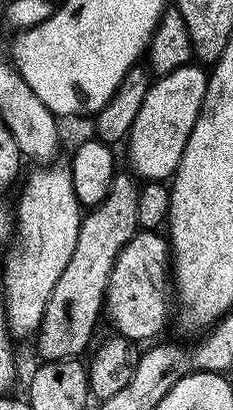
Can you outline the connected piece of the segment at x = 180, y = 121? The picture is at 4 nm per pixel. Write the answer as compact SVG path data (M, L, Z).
M192 62L158 77L152 83L151 89L145 94L145 102L141 102L140 113L127 139L129 166L136 177L144 181L166 181L174 177L203 105L207 77L208 73L198 63Z

